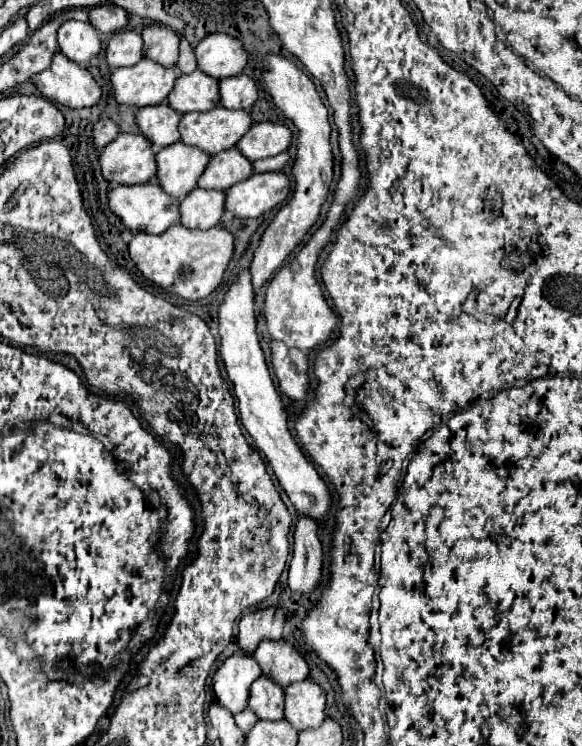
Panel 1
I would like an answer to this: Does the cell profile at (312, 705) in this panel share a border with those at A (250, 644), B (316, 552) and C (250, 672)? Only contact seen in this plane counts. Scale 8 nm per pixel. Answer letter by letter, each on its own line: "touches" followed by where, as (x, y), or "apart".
A: apart
B: apart
C: apart

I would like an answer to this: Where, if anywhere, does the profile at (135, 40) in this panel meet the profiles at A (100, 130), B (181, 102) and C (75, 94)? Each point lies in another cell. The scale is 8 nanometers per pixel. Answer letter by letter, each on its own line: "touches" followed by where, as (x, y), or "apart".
A: apart
B: apart
C: apart

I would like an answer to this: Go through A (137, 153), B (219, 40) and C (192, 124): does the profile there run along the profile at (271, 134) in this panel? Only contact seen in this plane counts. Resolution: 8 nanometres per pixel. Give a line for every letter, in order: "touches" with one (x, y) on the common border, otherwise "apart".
A: apart
B: apart
C: touches (244, 134)

